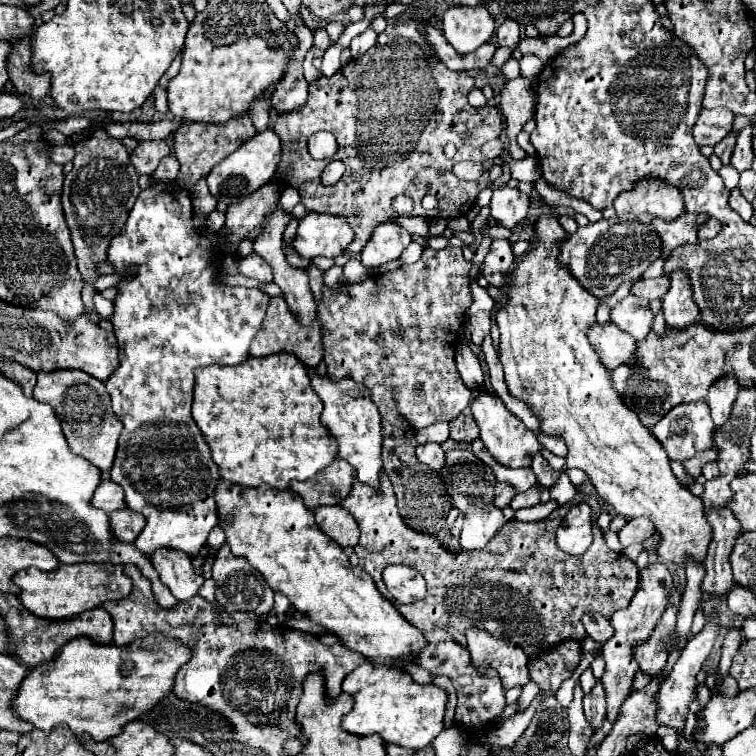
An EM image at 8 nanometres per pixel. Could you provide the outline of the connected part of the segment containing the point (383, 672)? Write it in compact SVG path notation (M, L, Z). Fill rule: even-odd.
M364 663L354 669L342 683L354 697L354 707L342 719L342 729L356 735L378 733L386 743L396 743L408 749L424 749L432 739L444 729L444 711L448 703L448 693L438 685L420 685L410 673L396 667L382 667L374 663Z

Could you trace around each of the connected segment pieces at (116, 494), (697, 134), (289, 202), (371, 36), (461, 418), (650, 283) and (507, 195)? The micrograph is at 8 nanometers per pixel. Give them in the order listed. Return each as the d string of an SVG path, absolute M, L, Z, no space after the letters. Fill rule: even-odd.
M102 479L100 485L98 485L98 489L94 491L92 505L94 505L96 509L100 509L100 511L106 511L106 513L126 507L122 487L118 487L118 483L114 483L114 481L110 481L110 479Z
M702 109L698 121L692 127L694 141L698 145L716 145L732 131L734 115L726 109Z
M286 187L286 189L284 189L284 193L282 193L282 197L280 197L280 207L284 207L284 211L292 213L292 209L294 209L294 205L296 205L298 201L300 201L298 191L296 191L296 189Z
M366 29L362 35L354 37L352 43L350 43L350 53L352 53L352 59L354 57L360 57L362 53L366 53L374 43L376 43L376 33L372 29Z
M462 413L458 415L458 419L450 421L450 437L454 441L462 441L462 443L472 443L472 439L478 437L478 425L472 419L472 415Z
M658 277L658 279L640 279L632 285L630 293L636 295L636 297L642 297L642 299L658 299L658 297L664 297L666 291L670 287L670 279L666 277Z
M500 187L494 189L492 201L490 201L492 217L498 221L498 225L506 229L514 229L520 221L528 217L530 209L530 197L514 187Z

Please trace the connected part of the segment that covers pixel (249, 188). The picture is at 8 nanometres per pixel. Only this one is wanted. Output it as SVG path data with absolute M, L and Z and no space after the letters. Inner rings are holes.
M266 129L266 131L260 131L256 133L252 139L248 139L246 143L242 143L232 155L228 155L222 163L218 163L210 173L208 173L208 187L210 187L210 193L226 203L226 205L234 205L238 203L240 199L244 199L246 195L254 193L258 187L266 185L274 173L276 173L276 167L280 163L280 151L282 151L282 145L280 145L280 137L272 131L272 129Z

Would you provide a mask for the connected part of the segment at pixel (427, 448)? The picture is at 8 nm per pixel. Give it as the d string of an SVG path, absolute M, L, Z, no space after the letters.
M424 443L416 447L416 459L430 469L440 469L444 463L444 453L438 443Z

